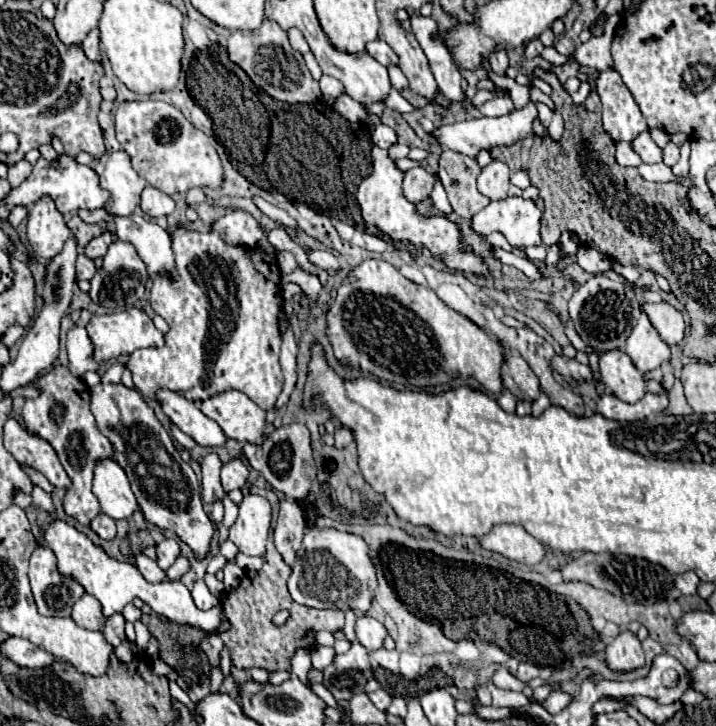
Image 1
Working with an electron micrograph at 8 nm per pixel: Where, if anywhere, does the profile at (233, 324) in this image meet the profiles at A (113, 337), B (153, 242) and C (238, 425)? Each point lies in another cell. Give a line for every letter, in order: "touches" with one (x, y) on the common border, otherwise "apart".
A: touches (150, 347)
B: touches (173, 259)
C: touches (240, 392)

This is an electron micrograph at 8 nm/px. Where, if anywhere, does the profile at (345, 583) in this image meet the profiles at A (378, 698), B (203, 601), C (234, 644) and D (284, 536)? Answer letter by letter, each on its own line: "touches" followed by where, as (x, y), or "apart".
A: apart
B: apart
C: touches (304, 604)
D: touches (300, 545)

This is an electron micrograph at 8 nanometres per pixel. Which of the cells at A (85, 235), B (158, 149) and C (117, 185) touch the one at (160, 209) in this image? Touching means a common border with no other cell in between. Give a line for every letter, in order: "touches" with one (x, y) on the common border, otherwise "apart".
A: apart
B: touches (159, 190)
C: touches (142, 193)

